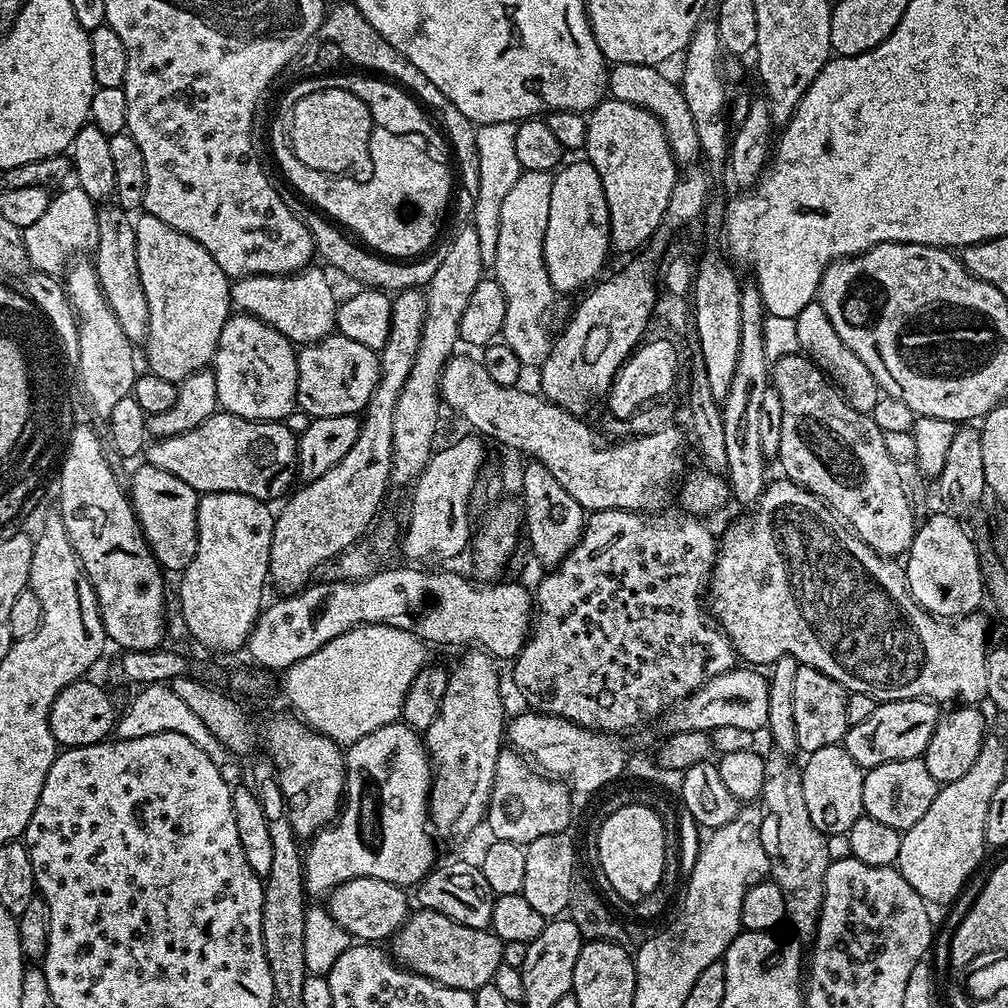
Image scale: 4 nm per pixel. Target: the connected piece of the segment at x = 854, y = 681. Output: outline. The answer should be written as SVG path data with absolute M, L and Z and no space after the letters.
M787 478L779 479L780 480L774 481L773 484L772 481L765 483L763 494L761 494L759 498L756 499L751 505L752 513L750 513L749 516L742 517L741 520L733 519L731 523L729 523L728 526L723 529L722 535L718 540L716 564L714 567L712 567L712 574L710 577L710 600L712 596L712 608L710 604L710 612L714 617L715 623L718 625L720 631L724 632L728 636L729 640L732 641L732 646L736 649L737 657L739 657L739 659L748 666L771 666L772 663L775 662L775 660L778 658L782 658L783 656L792 656L794 659L799 660L803 667L813 668L822 674L826 674L830 678L834 678L848 692L861 692L862 694L870 694L877 702L883 702L885 700L931 700L933 702L941 702L940 700L956 700L952 702L959 702L964 706L983 705L988 699L988 691L986 690L986 658L988 657L990 651L990 643L988 644L987 618L980 616L981 614L973 614L970 616L961 616L949 622L947 619L938 616L929 616L928 613L924 611L924 609L918 607L914 602L914 598L908 589L908 578L905 569L901 567L901 565L899 568L899 566L896 565L899 563L897 563L895 559L886 556L879 556L879 554L875 552L871 546L869 546L866 542L862 542L860 539L858 539L858 537L856 537L856 533L853 532L852 529L849 528L848 525L845 524L844 521L841 520L835 512L833 512L832 507L828 505L825 500L818 498L810 490L806 490L802 486L798 486L795 482L793 482L793 480L789 480Z

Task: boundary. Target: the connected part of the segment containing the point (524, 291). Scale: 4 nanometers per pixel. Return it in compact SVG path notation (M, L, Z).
M542 170L521 171L517 182L507 191L499 219L497 253L490 267L491 275L498 286L502 286L502 294L506 298L506 318L500 331L502 343L514 352L518 362L529 369L532 367L532 370L539 369L546 362L554 339L553 333L548 333L548 328L544 325L544 319L552 308L552 296L554 297L544 257L552 177L552 172Z

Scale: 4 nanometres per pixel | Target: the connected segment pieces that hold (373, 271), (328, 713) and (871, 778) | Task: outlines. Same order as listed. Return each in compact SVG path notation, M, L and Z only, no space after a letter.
M313 207L293 208L291 212L299 215L300 220L310 230L315 253L319 257L322 256L322 262L345 271L347 275L351 275L353 279L360 282L364 288L397 292L402 289L425 287L444 259L445 249L442 248L435 249L430 255L415 260L384 257L380 253L352 241L335 223L329 222L326 216Z
M359 624L349 632L338 634L322 650L314 650L310 658L302 658L293 668L287 669L284 676L284 696L293 713L315 732L321 732L335 744L347 746L374 734L387 724L401 719L403 700L414 678L429 663L425 641L406 630L398 630L385 624Z
M902 758L898 762L882 762L878 766L867 769L862 782L862 802L864 803L864 815L874 818L877 822L883 822L886 826L894 826L901 834L926 810L930 810L930 802L934 802L938 791L936 779L926 770L926 762L923 758Z

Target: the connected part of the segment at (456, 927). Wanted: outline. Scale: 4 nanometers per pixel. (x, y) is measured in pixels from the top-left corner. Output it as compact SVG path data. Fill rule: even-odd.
M429 908L413 911L402 927L390 937L391 944L390 955L397 964L409 968L412 972L422 974L442 986L450 986L470 993L474 993L480 986L492 982L498 966L504 962L505 943L496 937L495 932L488 928L462 926L458 922L446 918L446 914L438 914Z

